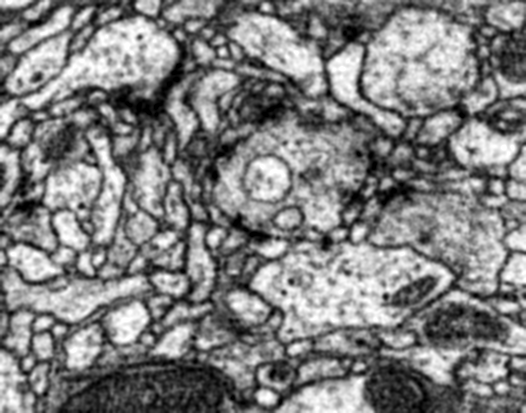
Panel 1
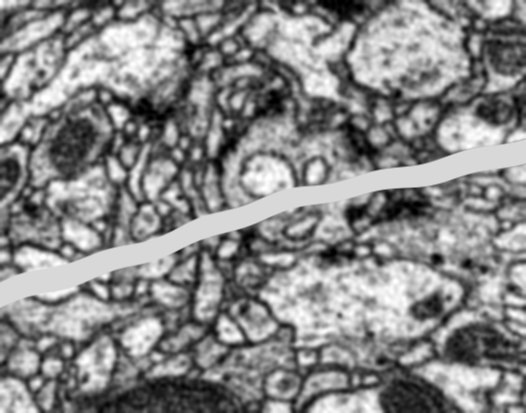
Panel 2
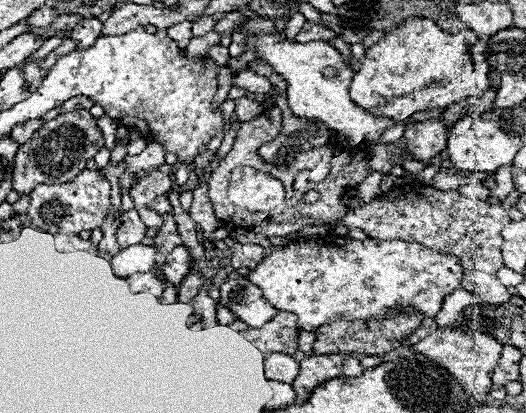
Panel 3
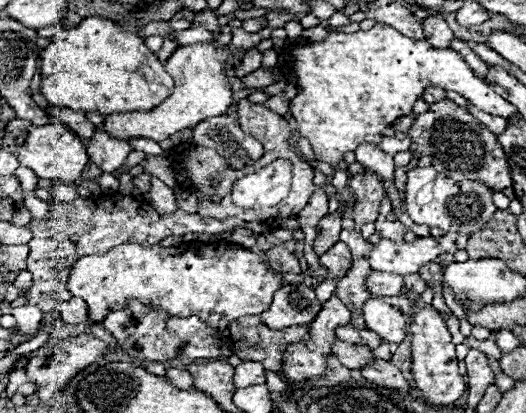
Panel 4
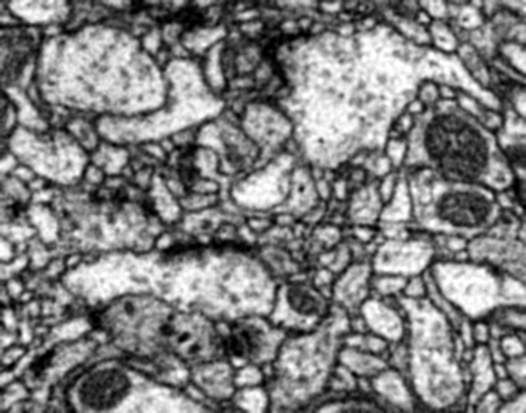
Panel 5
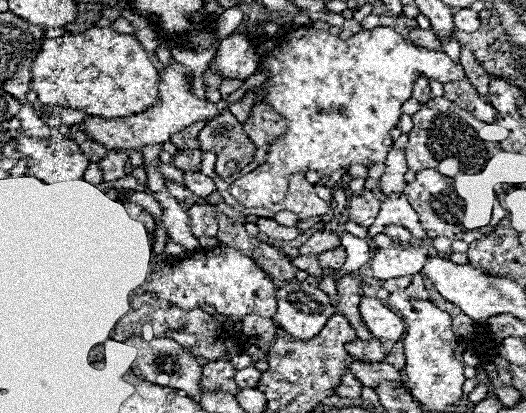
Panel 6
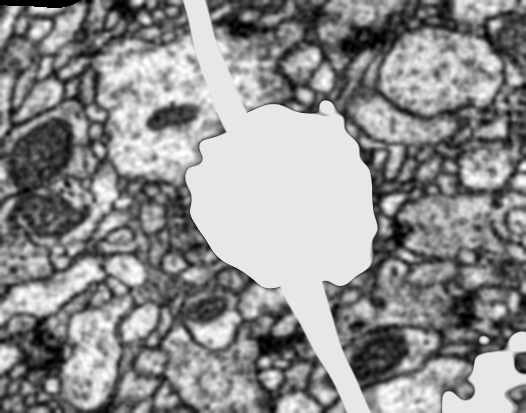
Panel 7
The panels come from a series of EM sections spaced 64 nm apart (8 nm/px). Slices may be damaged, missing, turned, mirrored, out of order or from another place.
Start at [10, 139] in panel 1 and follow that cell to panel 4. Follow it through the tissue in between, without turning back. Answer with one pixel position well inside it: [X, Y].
[495, 124]

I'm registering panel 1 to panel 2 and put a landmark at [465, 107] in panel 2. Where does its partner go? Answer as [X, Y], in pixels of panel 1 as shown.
[475, 121]

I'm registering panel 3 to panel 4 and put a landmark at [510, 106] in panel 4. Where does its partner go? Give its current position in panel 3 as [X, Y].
[9, 112]

